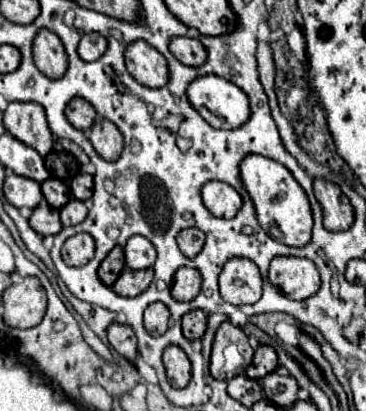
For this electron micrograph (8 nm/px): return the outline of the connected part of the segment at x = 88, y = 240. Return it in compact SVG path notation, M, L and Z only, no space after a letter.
M77 233L73 237L69 237L63 243L63 253L65 253L65 263L67 265L85 265L93 259L95 253L95 243L93 237L89 233Z

